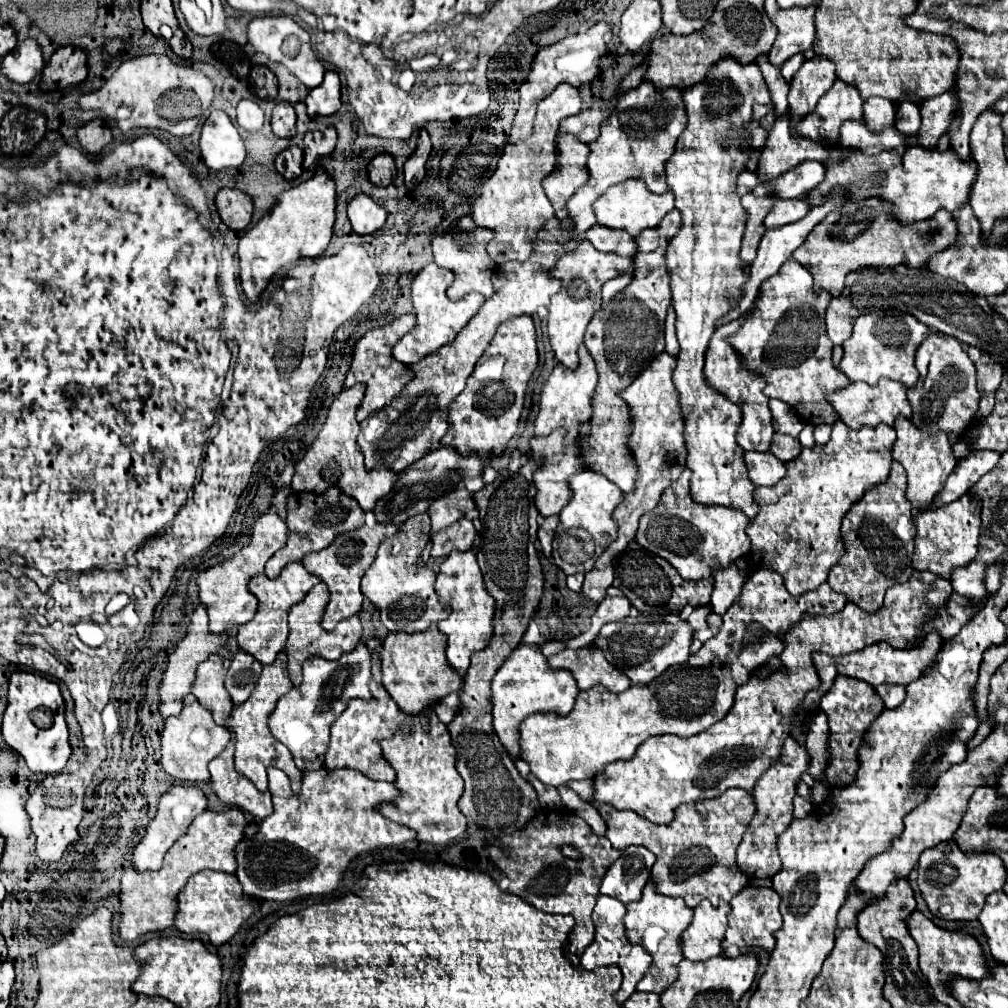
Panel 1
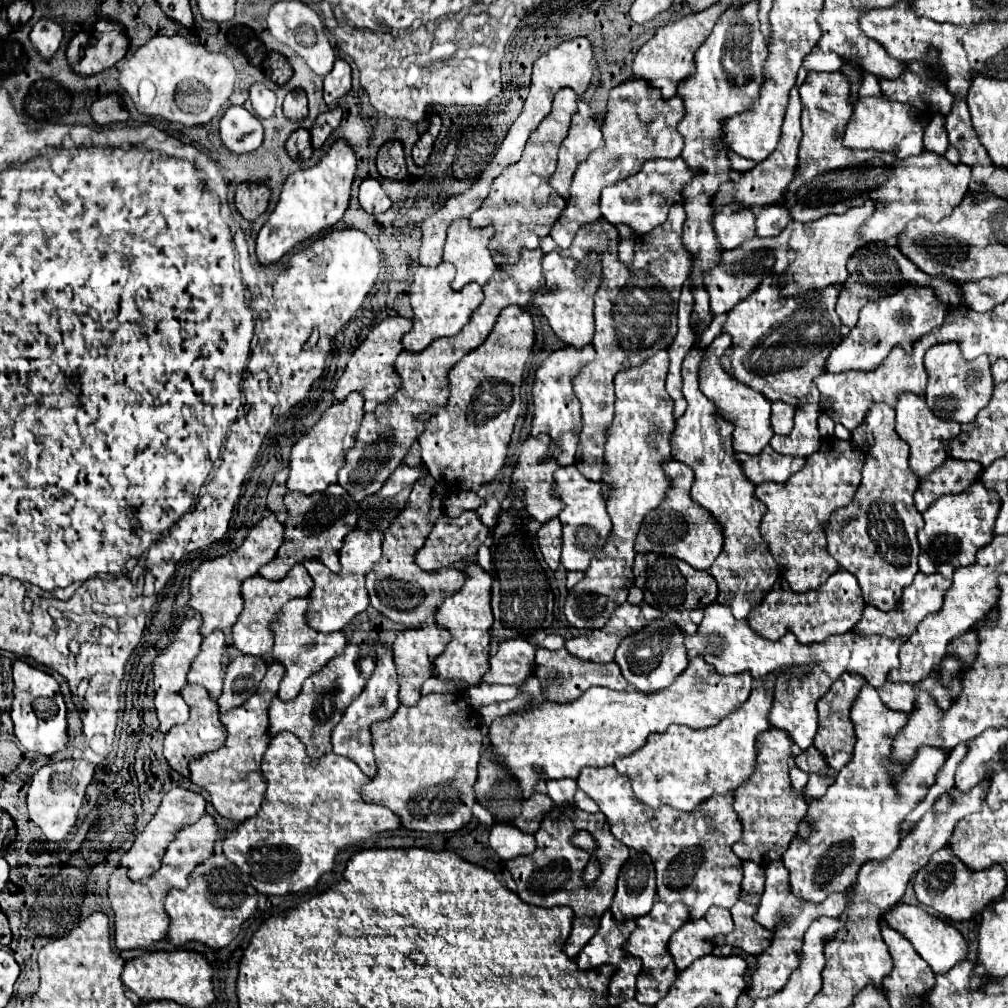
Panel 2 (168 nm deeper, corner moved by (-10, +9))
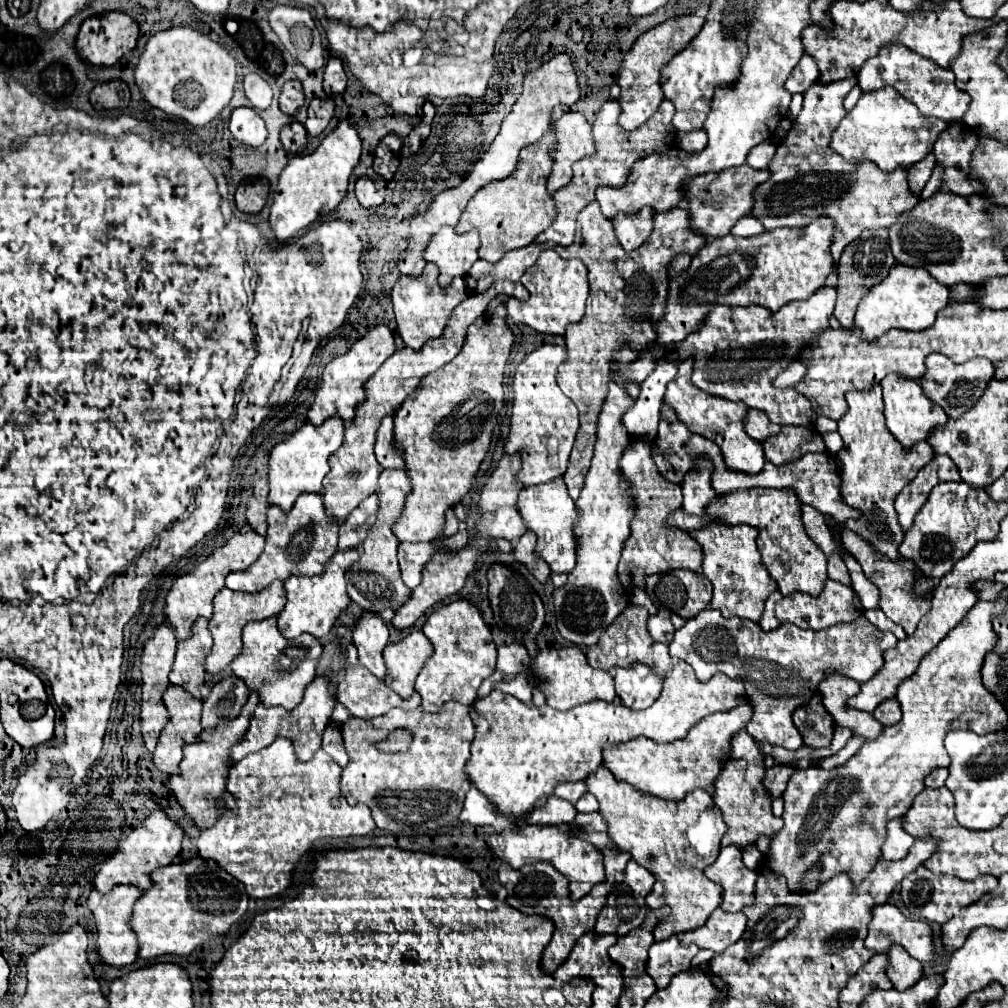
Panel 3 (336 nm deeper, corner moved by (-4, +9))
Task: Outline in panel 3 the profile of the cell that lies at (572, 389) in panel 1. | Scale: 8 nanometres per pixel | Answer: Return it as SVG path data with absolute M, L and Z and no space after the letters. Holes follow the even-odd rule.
M544 344L530 352L516 368L514 374L514 400L510 414L510 432L504 442L506 454L520 454L522 468L518 480L528 488L550 482L564 474L578 432L578 410L574 402L556 386L556 370L564 362L566 350L558 344Z

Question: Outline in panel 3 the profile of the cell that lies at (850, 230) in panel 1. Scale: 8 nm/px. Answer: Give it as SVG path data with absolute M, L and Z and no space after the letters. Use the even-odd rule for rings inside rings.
M816 218L812 224L792 230L776 228L752 238L724 236L708 242L696 252L688 270L668 282L668 300L664 316L652 322L656 342L662 346L678 344L688 336L688 306L694 304L722 304L722 306L764 306L770 312L780 310L784 304L808 298L826 278L834 272L832 254L832 220Z

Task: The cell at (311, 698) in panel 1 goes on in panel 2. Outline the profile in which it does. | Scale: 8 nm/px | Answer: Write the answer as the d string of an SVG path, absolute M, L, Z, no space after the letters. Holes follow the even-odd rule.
M348 644L344 654L338 658L332 658L318 674L312 674L306 678L302 692L294 700L280 700L278 696L270 704L270 730L278 732L292 732L302 740L306 746L308 756L318 758L324 754L330 754L330 734L332 728L340 722L344 710L350 706L350 702L364 690L366 678L360 672L360 646L358 644Z

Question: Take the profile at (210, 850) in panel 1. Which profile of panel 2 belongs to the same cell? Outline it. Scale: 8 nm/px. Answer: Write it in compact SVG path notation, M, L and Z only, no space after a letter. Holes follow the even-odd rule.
M204 814L196 824L184 826L178 832L176 840L170 842L168 850L162 858L162 868L158 872L154 872L154 876L140 880L140 882L132 882L128 878L128 868L124 868L124 866L120 866L110 876L108 898L110 898L112 910L114 910L114 938L116 938L118 948L150 948L156 940L160 940L168 934L170 918L164 910L166 894L172 888L178 888L178 890L186 888L190 872L214 854L214 842L218 838L222 838L222 834L224 832L216 824L216 820L210 814Z

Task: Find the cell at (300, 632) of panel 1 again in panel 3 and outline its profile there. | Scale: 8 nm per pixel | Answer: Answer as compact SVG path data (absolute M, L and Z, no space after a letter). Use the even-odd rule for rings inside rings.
M276 616L264 622L248 622L242 630L242 652L232 660L230 668L236 678L240 678L248 690L258 692L264 706L282 706L286 710L296 708L306 686L316 678L318 658L322 654L322 644L310 634L286 640L280 630L276 630Z

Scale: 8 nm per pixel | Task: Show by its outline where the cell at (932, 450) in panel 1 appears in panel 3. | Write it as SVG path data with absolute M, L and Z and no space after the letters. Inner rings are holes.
M888 374L882 382L880 382L882 390L884 390L884 416L886 416L886 426L888 430L896 436L896 440L902 446L912 446L914 442L926 440L928 438L928 430L932 430L934 426L940 426L948 420L948 416L944 414L944 410L940 406L936 406L932 400L928 400L920 388L920 384L916 380L904 378L900 374Z

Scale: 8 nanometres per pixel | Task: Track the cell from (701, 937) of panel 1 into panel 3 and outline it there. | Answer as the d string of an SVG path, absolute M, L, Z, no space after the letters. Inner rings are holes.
M676 936L664 942L656 942L650 946L646 972L654 978L656 988L662 990L670 984L672 976L690 968L690 962L696 956L696 952L698 952L698 946L680 946Z

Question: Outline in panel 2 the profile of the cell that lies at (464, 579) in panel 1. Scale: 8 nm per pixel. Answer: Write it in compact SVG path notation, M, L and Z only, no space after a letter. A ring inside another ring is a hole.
M468 562L464 574L466 574L466 582L462 590L446 598L446 602L438 608L436 624L448 628L452 634L452 640L446 646L446 650L436 658L434 674L438 678L458 678L458 680L464 680L468 686L476 686L480 682L480 676L488 670L488 658L490 658L488 630L494 622L492 608L490 608L492 576L478 562Z

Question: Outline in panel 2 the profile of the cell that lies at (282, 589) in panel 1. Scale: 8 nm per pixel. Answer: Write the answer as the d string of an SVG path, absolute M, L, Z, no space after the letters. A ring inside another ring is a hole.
M296 562L292 566L292 570L282 580L268 580L268 578L264 578L260 574L256 574L252 578L246 578L246 582L242 582L242 596L246 598L246 606L244 606L242 614L238 616L238 622L232 626L234 646L242 654L262 656L262 654L270 652L272 646L274 646L274 632L270 630L270 624L278 618L282 606L290 598L308 596L312 588L314 588L314 582L312 582L310 574L306 572L306 568L302 566L302 562Z

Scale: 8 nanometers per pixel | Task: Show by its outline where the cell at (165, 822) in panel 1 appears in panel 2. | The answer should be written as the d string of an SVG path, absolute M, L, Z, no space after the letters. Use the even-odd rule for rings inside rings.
M182 786L172 788L172 790L164 796L164 800L162 800L158 812L154 814L154 818L148 822L148 826L144 828L144 832L134 840L132 848L128 850L128 854L126 854L126 856L122 858L122 862L120 862L122 866L128 866L128 868L130 868L130 878L132 878L132 880L150 878L150 876L158 870L158 866L160 866L160 862L162 862L162 854L166 852L166 846L176 838L176 834L182 830L182 826L198 822L198 818L200 818L204 812L206 812L206 800L204 800L202 794L196 794L196 792L186 790L186 788L182 788Z

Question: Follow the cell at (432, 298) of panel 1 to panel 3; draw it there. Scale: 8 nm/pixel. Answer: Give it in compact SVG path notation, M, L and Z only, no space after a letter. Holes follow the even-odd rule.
M426 264L424 272L416 278L402 278L394 284L392 292L392 304L394 304L394 316L398 324L398 334L402 336L404 344L412 350L420 350L428 340L438 338L460 300L468 298L468 290L464 290L464 280L454 278L446 288L440 288L436 282L436 268L432 264Z

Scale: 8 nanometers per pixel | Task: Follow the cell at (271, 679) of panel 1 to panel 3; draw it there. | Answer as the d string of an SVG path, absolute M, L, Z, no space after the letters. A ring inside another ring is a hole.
M250 694L242 714L228 722L228 726L220 726L220 730L204 730L200 734L202 744L188 744L184 746L184 760L180 762L180 774L170 776L170 790L178 804L182 806L188 820L194 822L196 828L206 830L216 820L216 810L220 810L220 798L224 798L224 782L228 778L228 750L240 740L240 734L244 734L244 728L248 728L248 718L252 714L252 708L256 708L260 700L256 694Z

